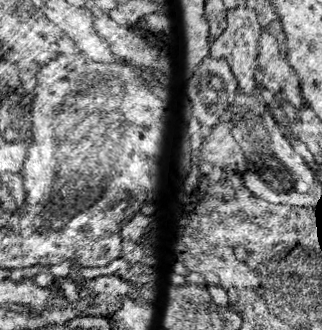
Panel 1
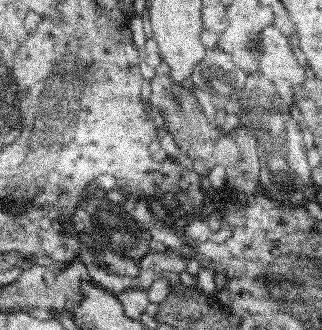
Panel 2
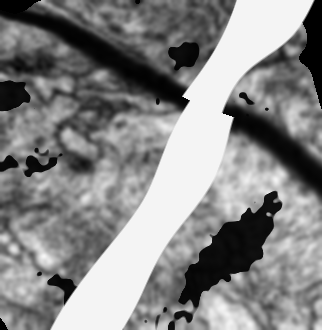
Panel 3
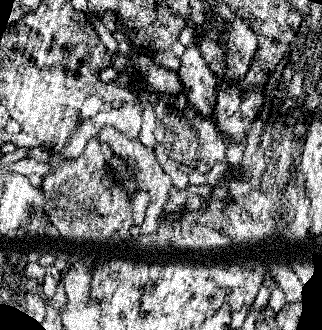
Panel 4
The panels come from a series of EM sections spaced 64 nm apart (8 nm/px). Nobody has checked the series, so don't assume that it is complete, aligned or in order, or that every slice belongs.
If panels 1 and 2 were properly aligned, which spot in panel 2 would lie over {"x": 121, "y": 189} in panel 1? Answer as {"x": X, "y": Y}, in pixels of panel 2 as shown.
{"x": 61, "y": 172}

